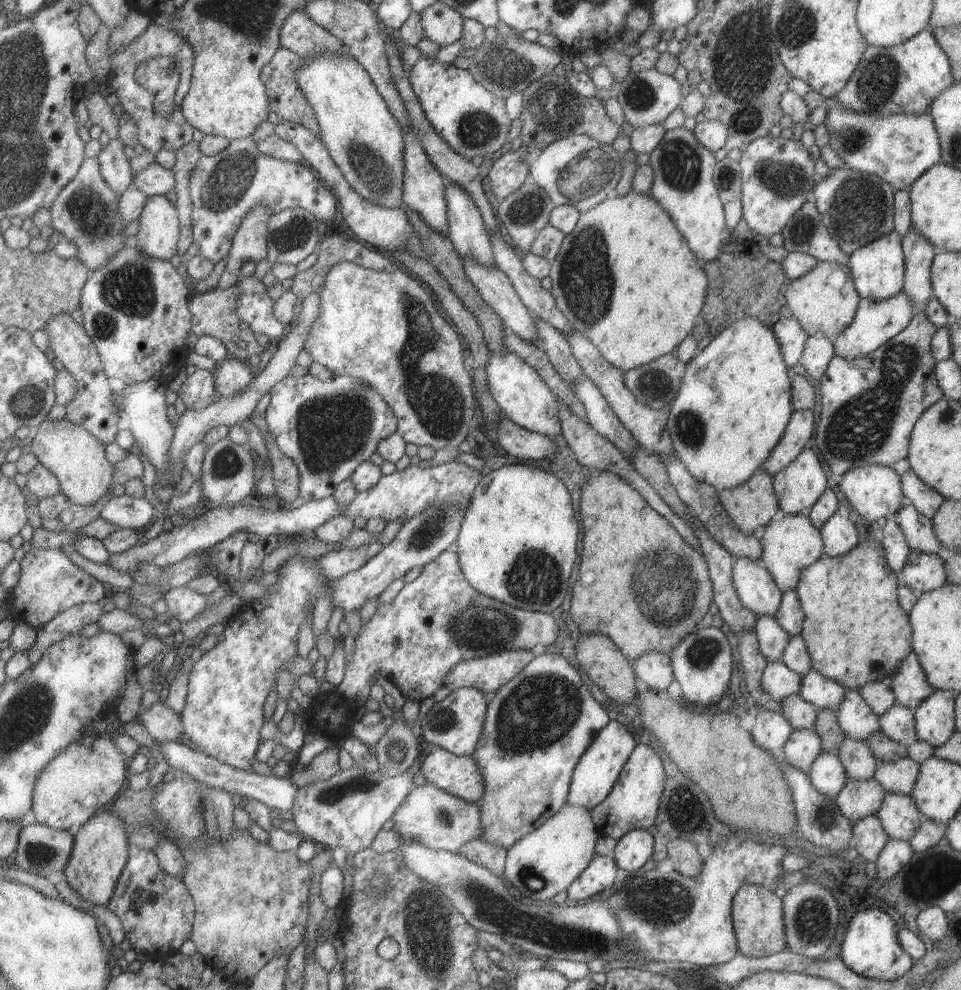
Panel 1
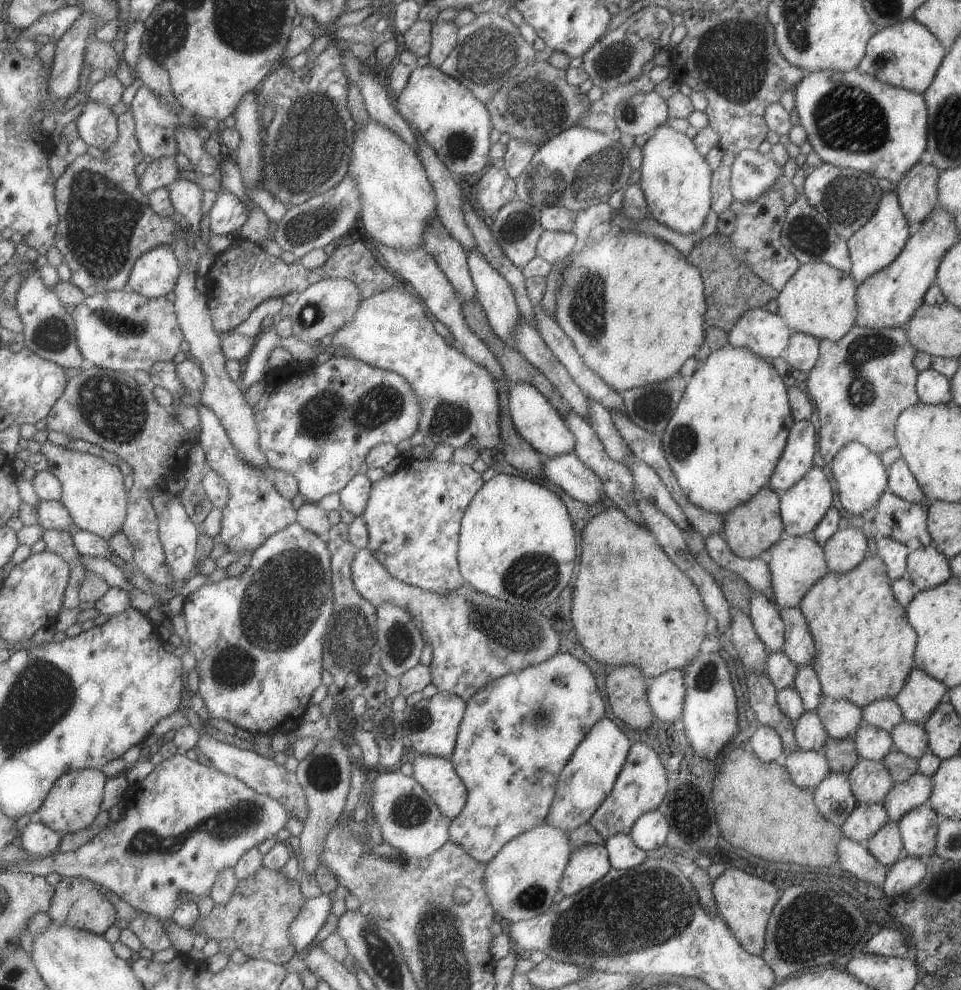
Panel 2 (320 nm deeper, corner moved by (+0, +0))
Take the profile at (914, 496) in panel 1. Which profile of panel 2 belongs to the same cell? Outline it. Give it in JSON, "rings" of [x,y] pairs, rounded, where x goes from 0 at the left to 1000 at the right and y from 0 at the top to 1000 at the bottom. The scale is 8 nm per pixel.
{"rings":[[[939,463],[930,465],[922,473],[922,480],[924,483],[923,495],[944,507],[966,509],[966,505],[958,497],[952,482],[948,479],[945,469]]]}

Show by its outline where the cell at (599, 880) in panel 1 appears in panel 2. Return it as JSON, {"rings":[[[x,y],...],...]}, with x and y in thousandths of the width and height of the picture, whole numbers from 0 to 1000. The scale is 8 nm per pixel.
{"rings":[[[610,853],[598,856],[592,862],[581,899],[587,904],[595,904],[630,885],[634,879],[636,874],[629,854]]]}

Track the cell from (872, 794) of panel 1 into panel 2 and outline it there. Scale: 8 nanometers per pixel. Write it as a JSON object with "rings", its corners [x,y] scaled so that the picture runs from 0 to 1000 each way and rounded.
{"rings":[[[896,812],[883,821],[874,834],[876,844],[894,853],[899,853],[924,829],[921,815],[917,812]]]}

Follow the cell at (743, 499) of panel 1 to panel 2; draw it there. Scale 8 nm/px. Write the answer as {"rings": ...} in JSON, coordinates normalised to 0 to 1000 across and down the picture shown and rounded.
{"rings":[[[796,491],[776,508],[770,509],[754,520],[750,540],[765,562],[772,565],[795,563],[799,554],[812,545],[811,539],[816,533],[812,522],[811,506],[812,499]]]}

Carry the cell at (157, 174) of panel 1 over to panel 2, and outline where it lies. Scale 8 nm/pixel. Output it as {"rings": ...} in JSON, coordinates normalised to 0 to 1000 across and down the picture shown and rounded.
{"rings":[[[187,180],[177,189],[180,206],[198,225],[202,238],[207,237],[207,230],[209,230],[212,191],[204,184]]]}

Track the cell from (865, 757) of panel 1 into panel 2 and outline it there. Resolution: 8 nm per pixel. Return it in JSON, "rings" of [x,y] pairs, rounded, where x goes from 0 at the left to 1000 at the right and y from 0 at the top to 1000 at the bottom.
{"rings":[[[895,766],[881,785],[892,812],[919,812],[922,802],[930,793],[918,769]]]}

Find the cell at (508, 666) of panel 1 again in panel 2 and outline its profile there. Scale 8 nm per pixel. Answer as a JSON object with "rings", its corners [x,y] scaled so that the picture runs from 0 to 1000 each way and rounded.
{"rings":[[[383,554],[370,557],[364,577],[367,592],[382,608],[389,613],[406,608],[428,623],[450,655],[447,689],[456,698],[475,701],[480,707],[485,708],[509,687],[561,671],[582,659],[580,638],[555,614],[532,612],[481,591],[466,599],[438,596],[410,585]]]}

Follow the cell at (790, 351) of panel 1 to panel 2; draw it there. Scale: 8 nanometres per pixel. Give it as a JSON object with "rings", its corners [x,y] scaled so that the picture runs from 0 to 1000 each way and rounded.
{"rings":[[[796,312],[776,313],[758,335],[758,347],[771,351],[786,360],[806,362],[815,360],[824,333],[809,317]]]}

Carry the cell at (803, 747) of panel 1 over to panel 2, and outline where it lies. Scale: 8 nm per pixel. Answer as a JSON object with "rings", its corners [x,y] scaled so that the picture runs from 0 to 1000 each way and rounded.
{"rings":[[[830,757],[819,764],[814,764],[812,771],[819,777],[828,795],[844,799],[864,780],[861,767],[854,760]]]}

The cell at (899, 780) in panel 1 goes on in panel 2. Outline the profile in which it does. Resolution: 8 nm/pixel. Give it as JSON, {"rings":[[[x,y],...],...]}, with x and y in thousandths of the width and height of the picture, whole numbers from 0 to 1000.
{"rings":[[[956,780],[948,783],[941,791],[930,791],[918,812],[924,828],[933,831],[948,817],[965,812],[969,799],[969,787]]]}

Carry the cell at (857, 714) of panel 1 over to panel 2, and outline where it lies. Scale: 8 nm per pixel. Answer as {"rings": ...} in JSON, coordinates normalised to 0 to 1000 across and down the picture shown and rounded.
{"rings":[[[898,730],[891,737],[888,749],[896,766],[905,769],[917,769],[930,754],[924,739]]]}

